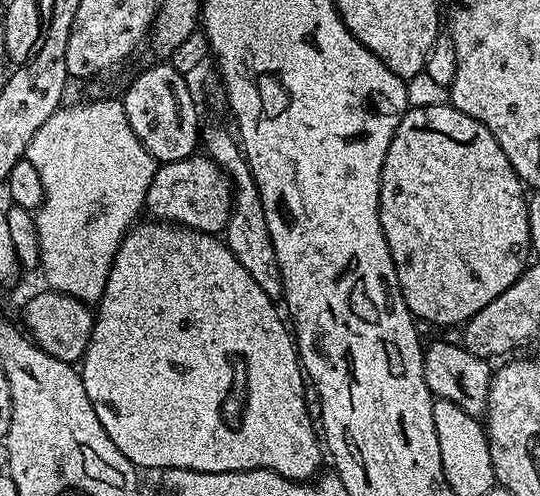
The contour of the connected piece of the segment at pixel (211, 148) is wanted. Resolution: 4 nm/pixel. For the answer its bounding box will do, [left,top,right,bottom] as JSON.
[200,124,282,297]

